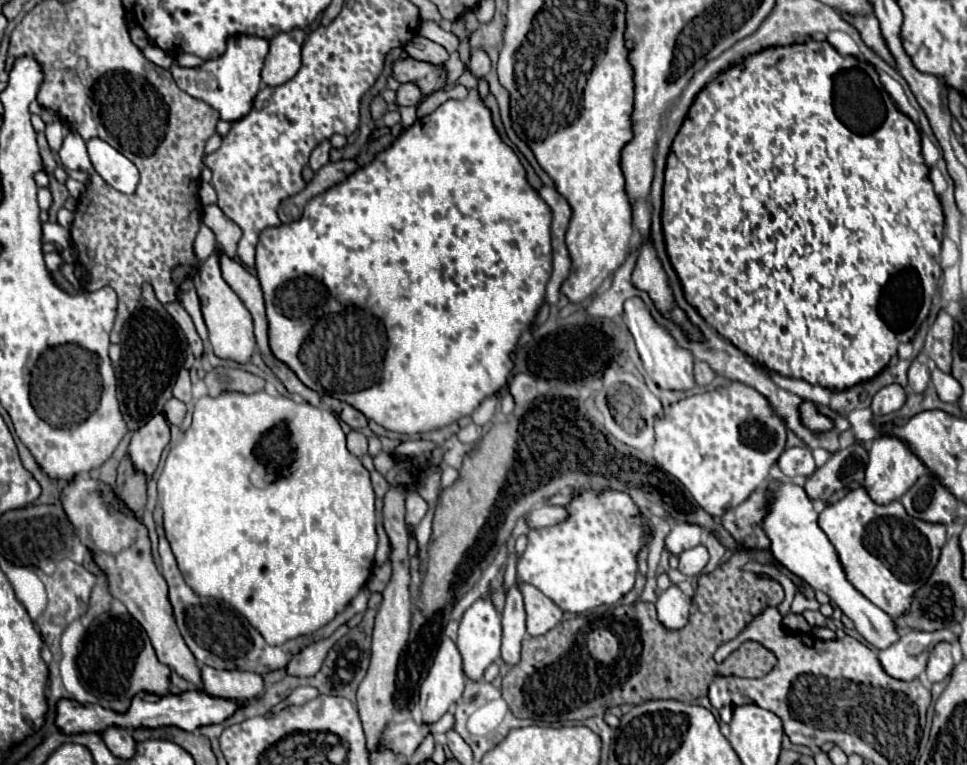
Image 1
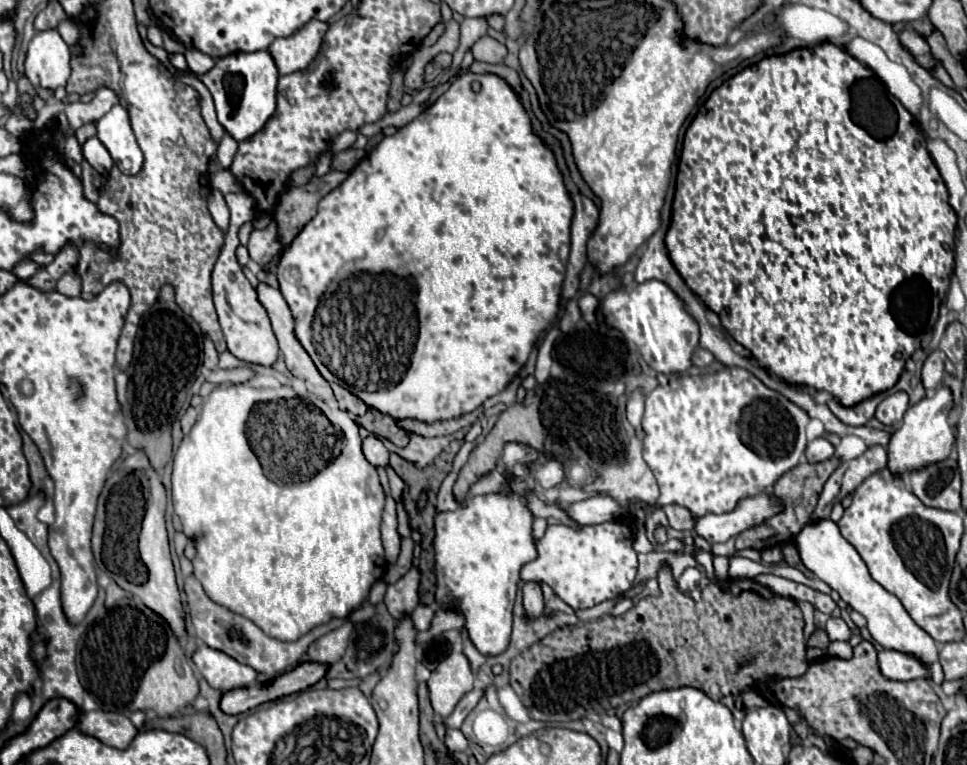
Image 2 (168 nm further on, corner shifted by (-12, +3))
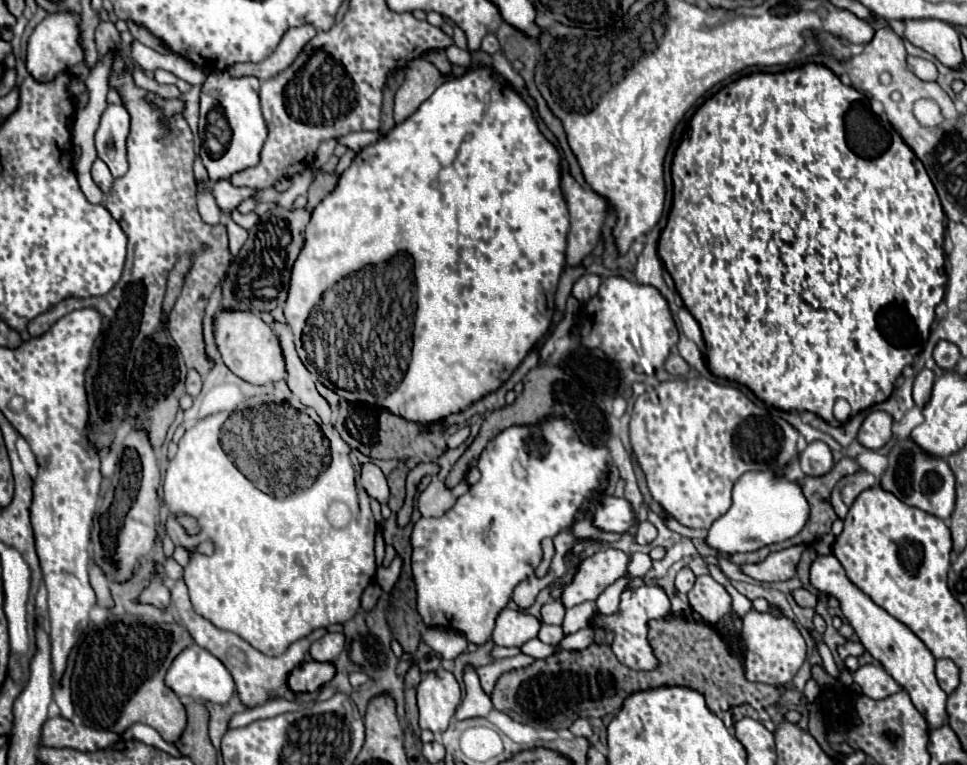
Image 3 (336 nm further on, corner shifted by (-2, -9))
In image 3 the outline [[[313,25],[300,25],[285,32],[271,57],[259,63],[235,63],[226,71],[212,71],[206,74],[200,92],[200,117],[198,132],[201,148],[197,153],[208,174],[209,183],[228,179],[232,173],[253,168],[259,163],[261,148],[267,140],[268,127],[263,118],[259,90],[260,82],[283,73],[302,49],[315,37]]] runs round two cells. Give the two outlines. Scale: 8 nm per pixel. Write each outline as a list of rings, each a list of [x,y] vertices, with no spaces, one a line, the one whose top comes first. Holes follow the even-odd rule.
[[[304,24],[293,27],[285,32],[271,57],[259,63],[235,63],[227,69],[227,72],[232,77],[255,76],[259,82],[273,79],[273,77],[277,77],[277,74],[283,73],[297,59],[305,45],[315,37],[316,32],[313,25]]]
[[[227,70],[206,74],[200,92],[198,132],[201,148],[197,154],[205,166],[209,183],[228,179],[232,173],[253,168],[259,163],[261,148],[268,136],[259,90],[260,82],[255,76],[232,77]]]

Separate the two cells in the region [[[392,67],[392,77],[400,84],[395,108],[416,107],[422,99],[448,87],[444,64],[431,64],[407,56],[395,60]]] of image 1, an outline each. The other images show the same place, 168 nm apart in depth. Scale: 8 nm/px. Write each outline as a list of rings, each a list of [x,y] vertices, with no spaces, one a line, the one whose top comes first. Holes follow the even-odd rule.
[[[407,56],[393,62],[392,77],[399,84],[416,84],[422,99],[431,96],[438,90],[446,90],[447,70],[444,64],[431,64]]]
[[[401,84],[396,91],[395,108],[416,107],[421,100],[422,94],[416,84]]]

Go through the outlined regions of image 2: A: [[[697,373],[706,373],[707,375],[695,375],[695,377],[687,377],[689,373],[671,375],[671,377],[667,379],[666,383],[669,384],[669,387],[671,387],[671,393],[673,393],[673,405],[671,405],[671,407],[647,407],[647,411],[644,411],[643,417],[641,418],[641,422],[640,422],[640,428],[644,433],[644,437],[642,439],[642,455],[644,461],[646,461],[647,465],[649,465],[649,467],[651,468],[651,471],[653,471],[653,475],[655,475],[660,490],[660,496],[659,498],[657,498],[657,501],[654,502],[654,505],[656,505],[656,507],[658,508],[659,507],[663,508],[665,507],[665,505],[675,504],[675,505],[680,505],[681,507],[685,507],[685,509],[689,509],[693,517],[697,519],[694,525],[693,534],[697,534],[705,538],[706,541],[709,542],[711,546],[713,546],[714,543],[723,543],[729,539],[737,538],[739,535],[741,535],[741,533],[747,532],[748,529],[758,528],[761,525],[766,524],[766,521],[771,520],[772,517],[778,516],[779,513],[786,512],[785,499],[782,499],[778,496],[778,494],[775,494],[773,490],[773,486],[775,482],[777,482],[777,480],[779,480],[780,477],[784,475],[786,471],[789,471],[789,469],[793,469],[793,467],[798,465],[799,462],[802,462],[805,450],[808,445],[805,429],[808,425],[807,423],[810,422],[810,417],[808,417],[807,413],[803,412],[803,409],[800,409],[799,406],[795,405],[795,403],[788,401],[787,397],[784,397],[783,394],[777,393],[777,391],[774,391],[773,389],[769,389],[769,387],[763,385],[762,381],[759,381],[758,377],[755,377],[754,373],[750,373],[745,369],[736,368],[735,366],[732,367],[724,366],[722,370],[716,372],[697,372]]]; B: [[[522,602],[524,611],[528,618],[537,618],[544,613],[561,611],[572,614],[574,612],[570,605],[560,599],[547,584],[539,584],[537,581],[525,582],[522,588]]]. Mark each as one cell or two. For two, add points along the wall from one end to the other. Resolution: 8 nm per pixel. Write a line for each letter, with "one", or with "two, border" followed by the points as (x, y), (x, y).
A: two, border (772, 488), (767, 487), (744, 496), (732, 509), (726, 512), (708, 513), (697, 519)
B: two, border (542, 584), (541, 592), (545, 612)

